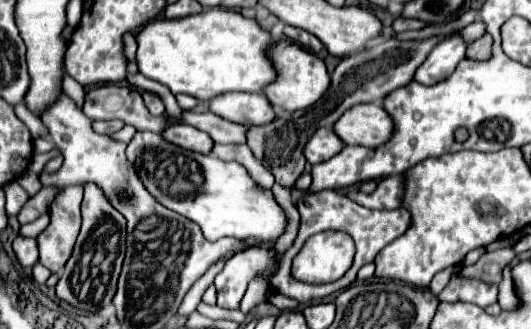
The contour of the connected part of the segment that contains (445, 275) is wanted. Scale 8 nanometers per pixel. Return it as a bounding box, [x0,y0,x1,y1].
[431,264,461,296]

